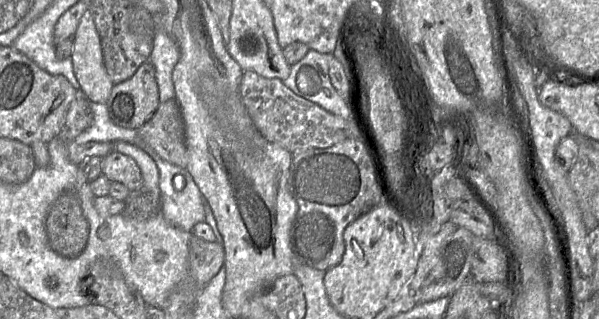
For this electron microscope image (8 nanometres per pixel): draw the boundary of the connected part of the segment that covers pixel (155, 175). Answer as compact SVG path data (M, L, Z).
M122 141L115 142L114 151L118 151L131 157L138 165L143 186L138 191L145 191L148 194L159 194L159 172L152 157L134 144Z

